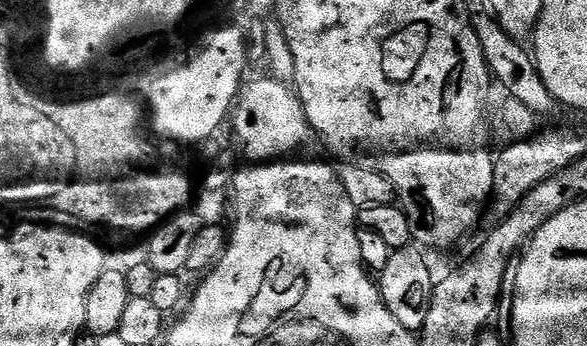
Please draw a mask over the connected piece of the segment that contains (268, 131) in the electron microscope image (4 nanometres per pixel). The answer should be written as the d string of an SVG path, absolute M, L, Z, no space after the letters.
M266 79L244 83L233 105L235 136L251 162L278 162L294 157L313 140L311 123L299 101L299 93L290 83Z

